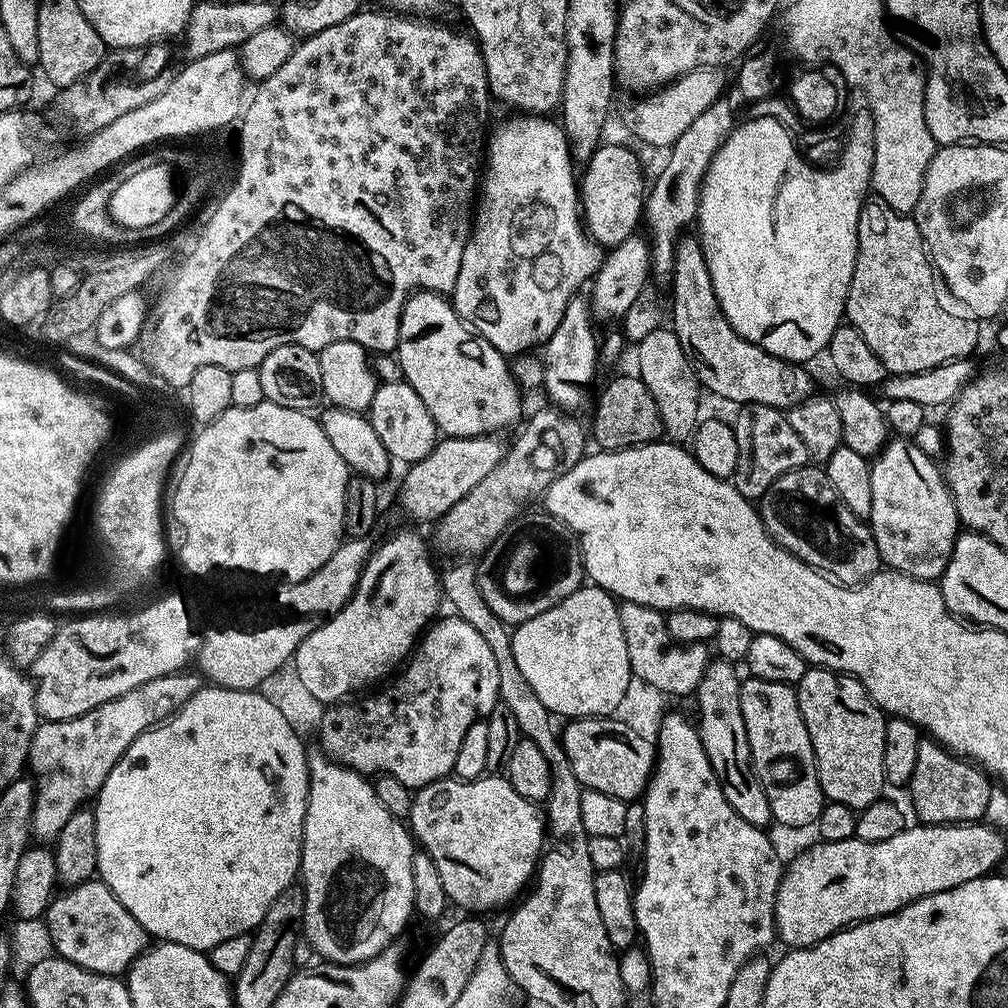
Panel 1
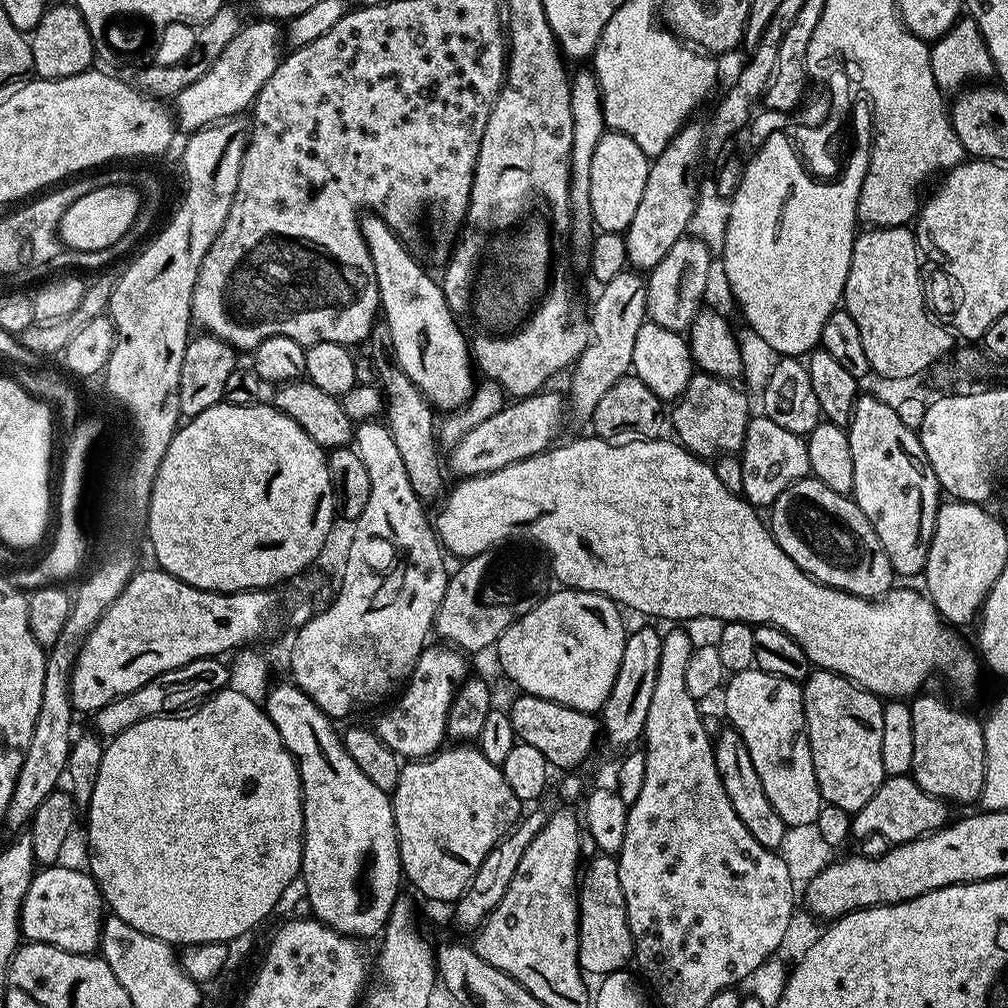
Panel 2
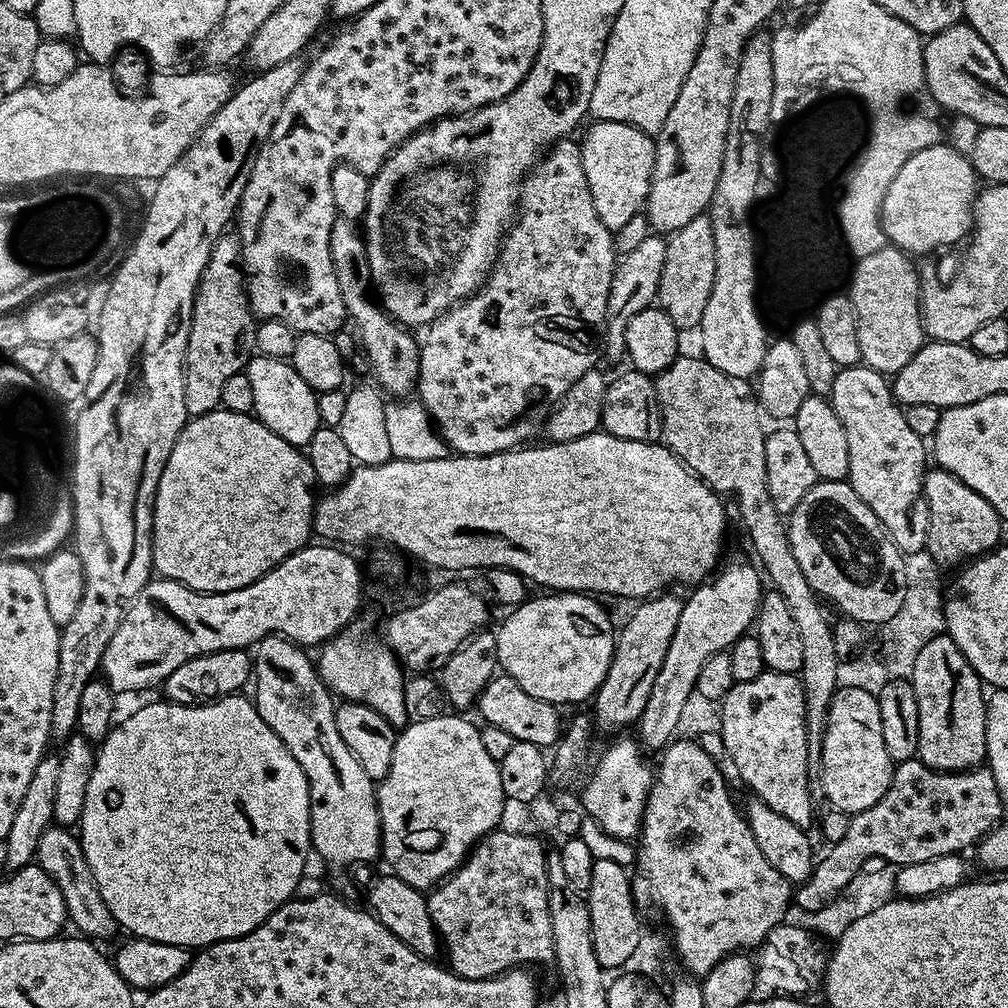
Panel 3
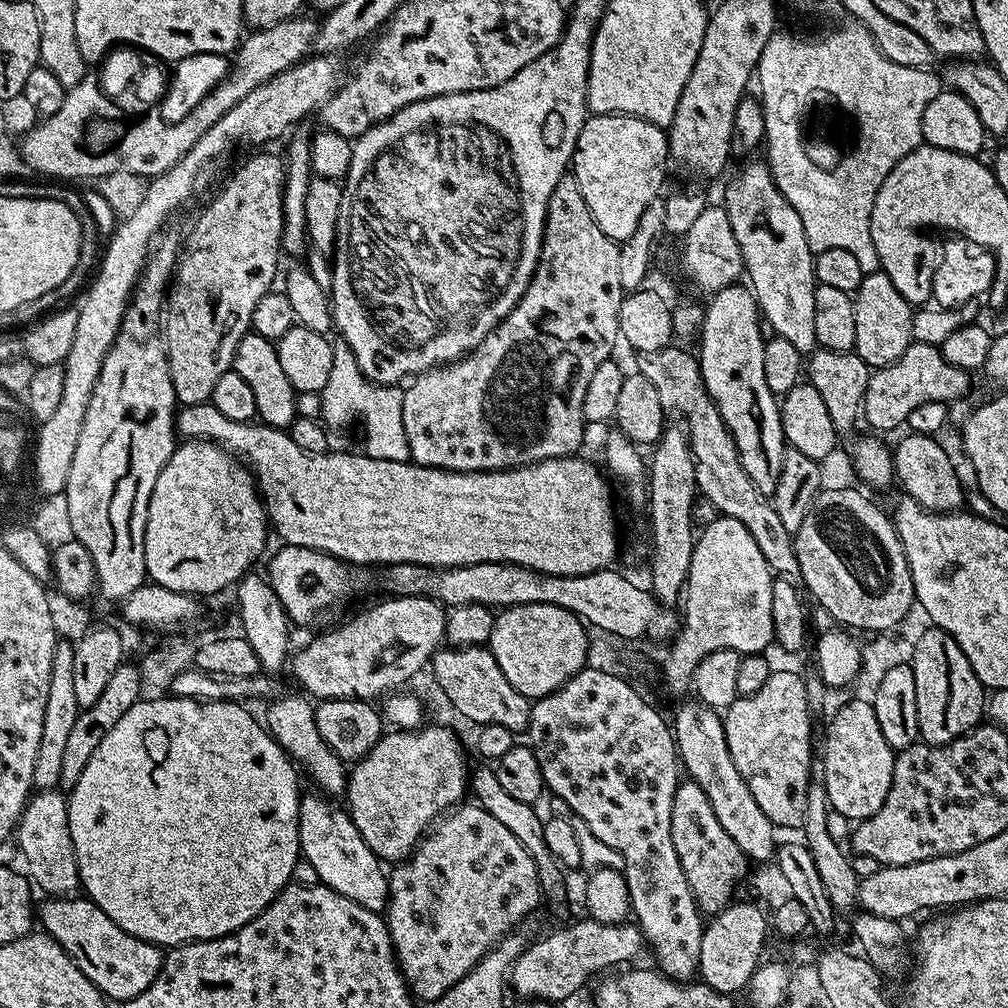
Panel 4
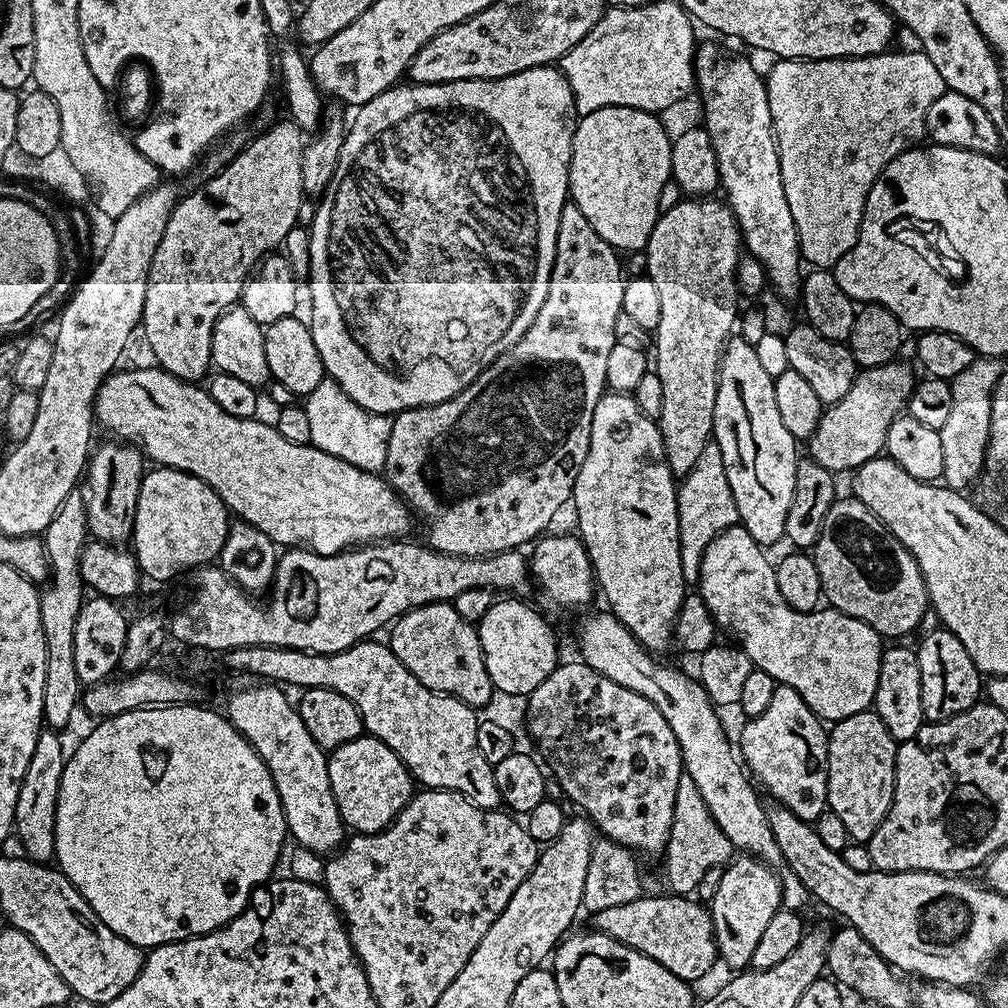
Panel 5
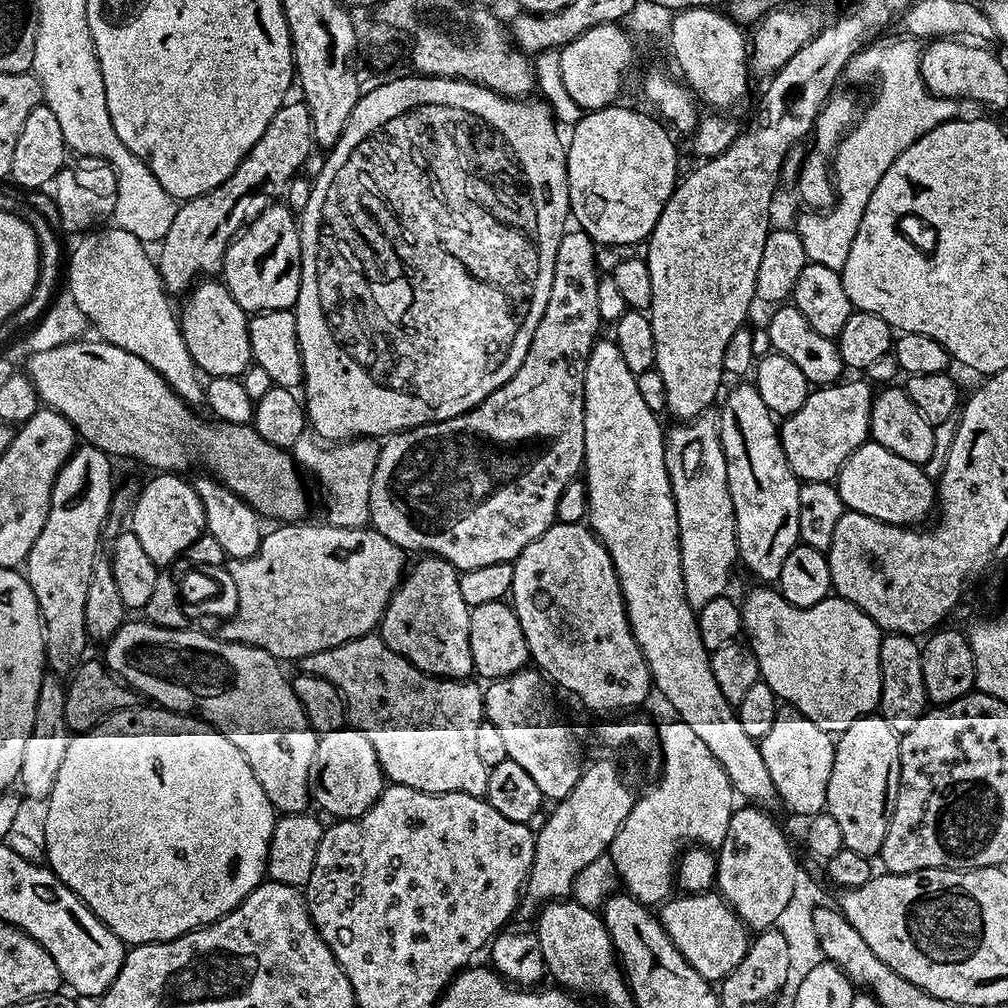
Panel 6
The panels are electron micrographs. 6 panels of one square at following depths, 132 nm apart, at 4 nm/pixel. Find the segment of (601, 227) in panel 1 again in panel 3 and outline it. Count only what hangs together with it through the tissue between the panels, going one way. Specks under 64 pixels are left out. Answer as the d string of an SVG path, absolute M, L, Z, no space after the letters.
M596 120L588 128L584 140L580 144L582 166L586 170L586 182L590 186L590 194L594 198L594 210L598 210L598 218L607 228L613 230L626 226L630 218L641 215L642 209L648 203L648 191L652 185L652 171L656 150L651 135L637 128L632 129L629 124L610 122L609 120Z

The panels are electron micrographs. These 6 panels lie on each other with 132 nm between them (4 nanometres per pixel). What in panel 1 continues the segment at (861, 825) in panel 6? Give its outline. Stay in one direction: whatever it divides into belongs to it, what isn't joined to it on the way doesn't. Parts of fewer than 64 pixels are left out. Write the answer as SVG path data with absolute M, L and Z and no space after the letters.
M809 667L795 690L810 734L825 801L859 810L881 799L883 792L880 791L886 788L882 766L885 713L854 677L833 672L830 668Z

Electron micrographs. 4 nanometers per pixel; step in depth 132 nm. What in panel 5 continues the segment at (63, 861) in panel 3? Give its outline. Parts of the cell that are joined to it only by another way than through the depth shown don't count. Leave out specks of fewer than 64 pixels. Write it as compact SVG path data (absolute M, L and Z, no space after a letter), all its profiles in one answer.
M56 730L41 731L38 746L34 746L34 755L30 758L30 766L26 766L26 778L22 778L22 790L18 794L14 832L26 846L27 859L37 864L48 864L56 854L56 807L66 763L66 748L64 752L60 736L61 733Z

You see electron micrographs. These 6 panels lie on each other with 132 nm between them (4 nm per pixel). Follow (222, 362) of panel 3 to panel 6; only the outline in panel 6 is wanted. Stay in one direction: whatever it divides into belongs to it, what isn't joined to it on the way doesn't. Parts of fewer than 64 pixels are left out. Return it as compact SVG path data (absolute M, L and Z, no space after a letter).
M285 102L270 118L270 126L254 142L254 146L246 154L246 158L214 190L196 196L193 200L183 201L174 214L174 222L170 222L170 230L166 230L164 239L159 241L160 281L165 292L175 294L187 293L201 278L212 278L223 269L224 252L234 237L249 222L256 219L270 201L296 176L296 171L308 160L314 151L311 116L305 103Z

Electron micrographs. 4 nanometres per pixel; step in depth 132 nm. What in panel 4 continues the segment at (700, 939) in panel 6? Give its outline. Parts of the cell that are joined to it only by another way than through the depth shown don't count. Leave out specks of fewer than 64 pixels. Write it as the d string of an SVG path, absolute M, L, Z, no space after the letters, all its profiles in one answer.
M591 918L576 920L565 928L549 934L545 940L534 940L525 948L523 954L512 964L510 973L510 988L517 992L520 1000L568 1000L595 972L607 973L615 964L622 964L626 960L632 960L640 951L645 951L646 941L640 932L640 925L635 922L623 922L621 924L607 924Z

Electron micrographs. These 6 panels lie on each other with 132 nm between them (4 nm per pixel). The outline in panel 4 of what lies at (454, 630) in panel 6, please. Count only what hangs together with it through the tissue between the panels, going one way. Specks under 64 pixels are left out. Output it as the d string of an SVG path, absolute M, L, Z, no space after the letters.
M441 647L430 661L431 679L446 692L460 718L473 720L476 726L497 724L506 726L513 734L520 734L528 727L532 713L529 697L523 696L510 682L498 666L491 648L479 647Z

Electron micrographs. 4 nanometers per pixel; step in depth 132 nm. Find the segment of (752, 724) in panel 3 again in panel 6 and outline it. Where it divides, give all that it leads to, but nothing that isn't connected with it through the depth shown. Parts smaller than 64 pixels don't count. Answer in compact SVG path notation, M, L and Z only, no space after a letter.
M799 714L777 715L770 734L759 740L760 753L774 778L779 803L785 804L801 818L807 818L825 811L826 786L830 782L830 770L834 766L836 745L826 730L814 726L810 718Z

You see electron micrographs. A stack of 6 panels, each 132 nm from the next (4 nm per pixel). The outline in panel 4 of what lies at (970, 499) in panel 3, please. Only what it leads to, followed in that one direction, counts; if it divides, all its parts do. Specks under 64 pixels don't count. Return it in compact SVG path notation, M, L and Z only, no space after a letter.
M905 435L905 440L894 448L894 476L904 487L907 495L913 496L930 512L954 512L965 503L966 488L960 485L960 476L948 457L948 452L939 444L936 436Z

